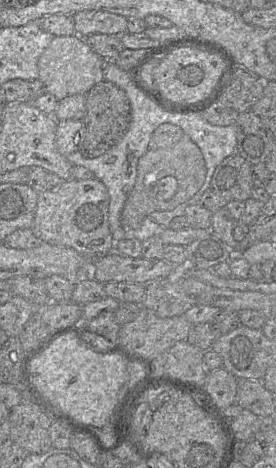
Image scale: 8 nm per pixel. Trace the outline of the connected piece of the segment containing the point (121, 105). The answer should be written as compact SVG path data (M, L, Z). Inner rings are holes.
M102 80L94 85L85 95L86 114L82 119L83 138L79 151L85 158L97 158L124 136L131 121L131 104L125 91L107 80Z

